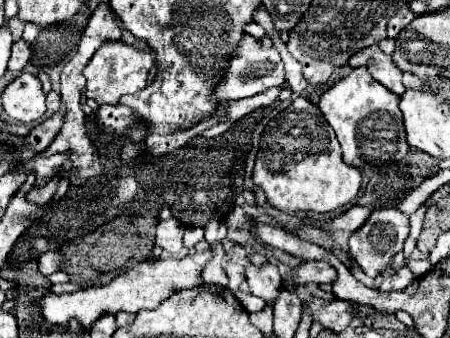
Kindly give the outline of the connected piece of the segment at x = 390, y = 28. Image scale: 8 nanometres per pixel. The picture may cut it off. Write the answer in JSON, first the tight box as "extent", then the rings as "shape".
{"extent":[387,5,415,37],"shape":[[[405,5],[405,7],[401,7],[391,19],[389,19],[389,25],[387,25],[387,35],[389,37],[397,37],[399,35],[399,31],[405,27],[405,25],[409,25],[411,23],[411,19],[413,19],[415,15],[413,15],[413,11]]]}

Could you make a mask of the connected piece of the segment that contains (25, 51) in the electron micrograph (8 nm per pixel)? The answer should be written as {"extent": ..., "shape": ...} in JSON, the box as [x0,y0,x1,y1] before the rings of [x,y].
{"extent":[9,39,33,71],"shape":[[[19,39],[17,43],[13,43],[13,53],[9,59],[9,71],[21,71],[29,63],[31,55],[33,55],[31,43],[27,43],[25,39]]]}

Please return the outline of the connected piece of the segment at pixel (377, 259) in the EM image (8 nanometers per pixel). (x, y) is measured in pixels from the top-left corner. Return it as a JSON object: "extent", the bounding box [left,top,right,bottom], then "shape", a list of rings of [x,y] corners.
{"extent":[349,209,409,277],"shape":[[[377,209],[369,215],[363,227],[351,233],[349,251],[365,275],[377,277],[379,271],[385,269],[387,263],[393,259],[393,255],[403,251],[403,243],[407,235],[409,235],[409,215],[407,213],[401,213],[399,209]]]}

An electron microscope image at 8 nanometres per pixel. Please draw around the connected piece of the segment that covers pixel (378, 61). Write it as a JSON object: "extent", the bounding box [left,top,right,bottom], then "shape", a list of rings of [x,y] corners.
{"extent":[349,45,405,95],"shape":[[[371,45],[371,47],[365,47],[363,51],[357,51],[355,55],[351,55],[349,59],[349,65],[351,67],[367,67],[369,73],[379,81],[383,83],[387,89],[391,89],[393,93],[401,95],[405,91],[403,83],[401,83],[401,77],[403,77],[403,71],[395,67],[395,63],[391,61],[389,55],[385,55],[377,45]]]}

